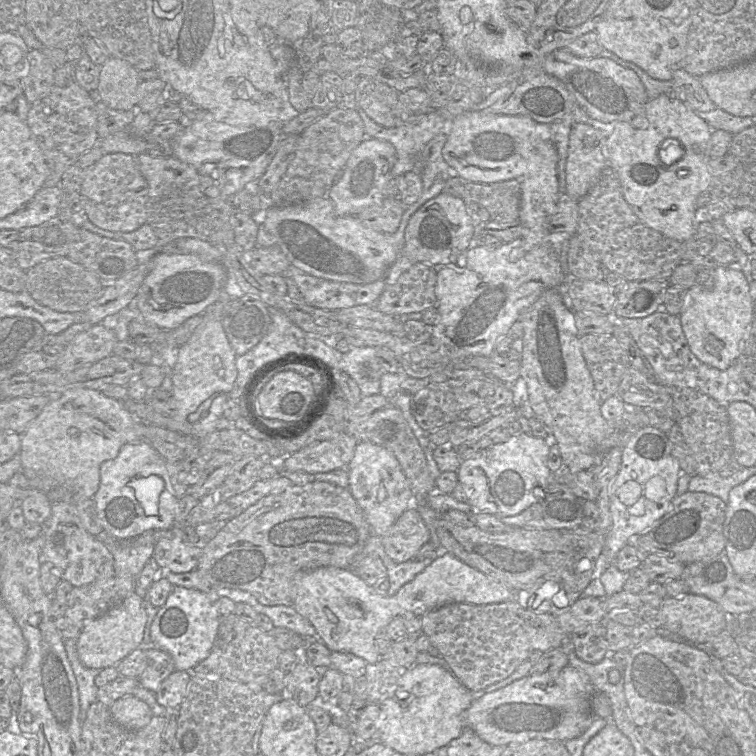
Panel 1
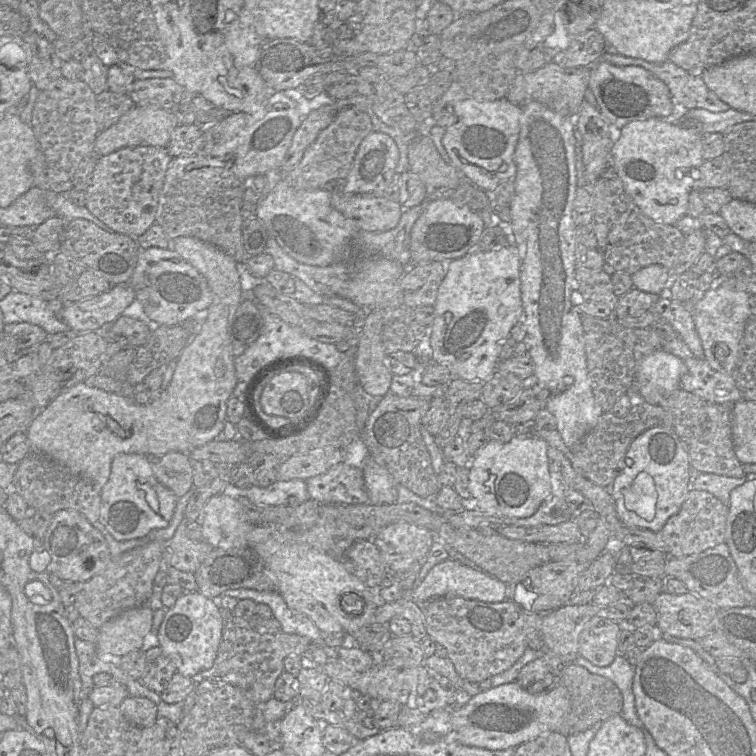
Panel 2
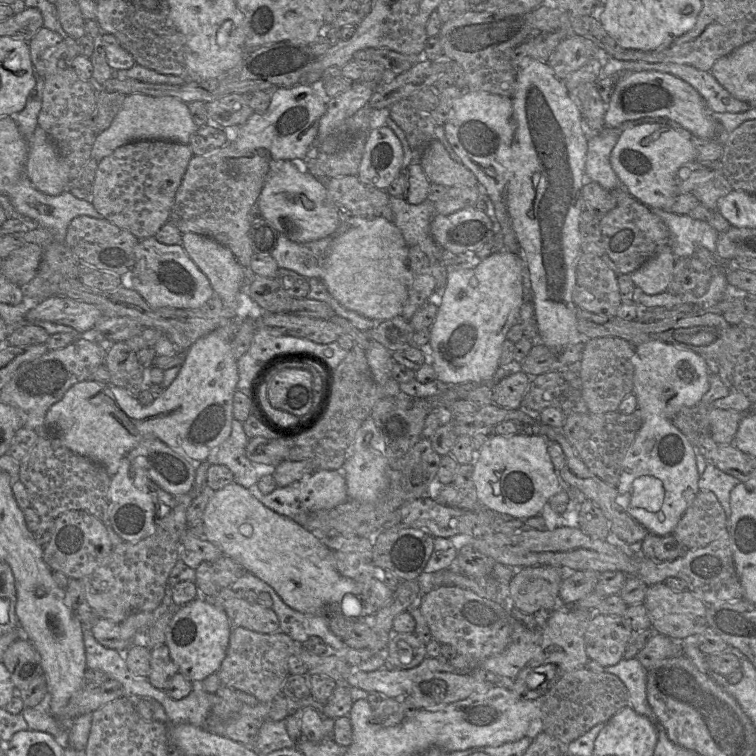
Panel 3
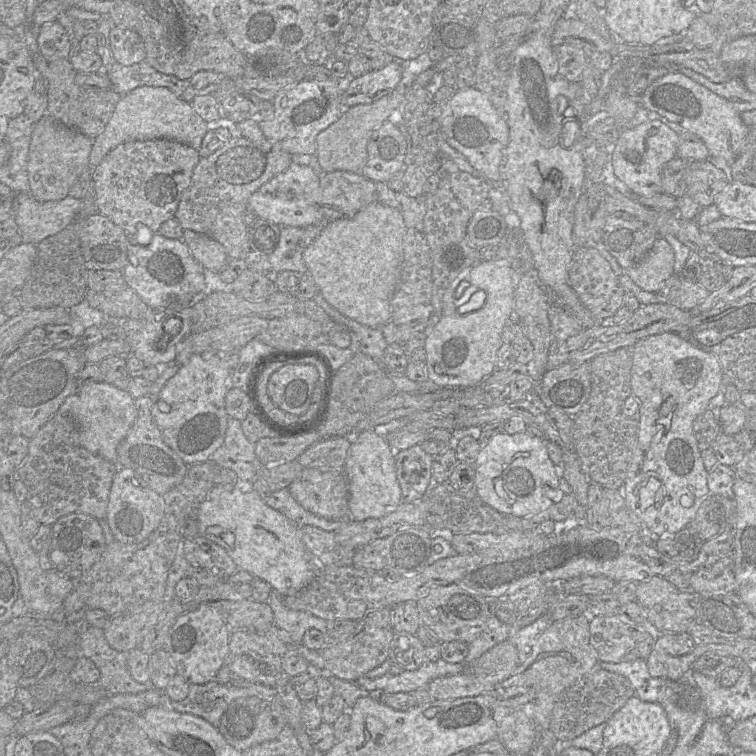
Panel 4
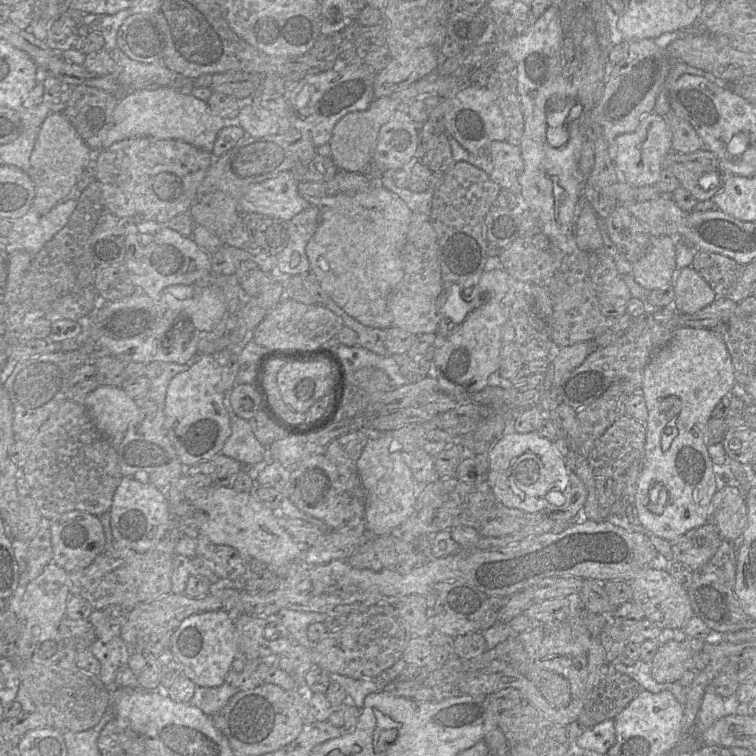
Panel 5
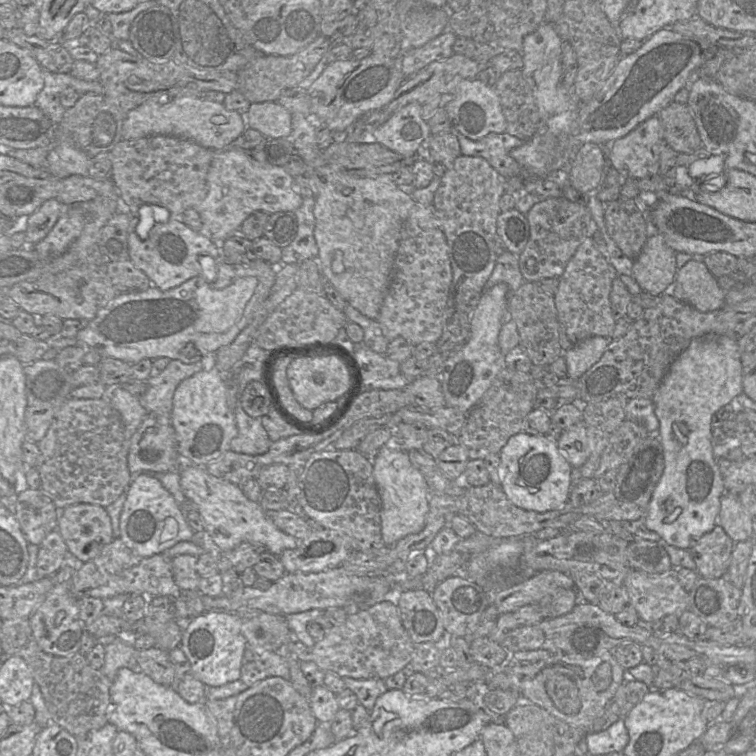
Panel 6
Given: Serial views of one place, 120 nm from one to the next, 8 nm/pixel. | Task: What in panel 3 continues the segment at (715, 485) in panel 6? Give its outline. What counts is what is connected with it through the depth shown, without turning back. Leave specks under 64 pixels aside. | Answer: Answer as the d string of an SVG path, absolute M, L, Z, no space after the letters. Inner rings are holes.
M652 340L634 347L633 394L637 400L637 411L642 424L635 440L622 463L617 491L619 501L624 510L650 534L667 536L673 534L675 527L700 491L698 481L695 446L673 424L672 417L683 407L692 407L701 402L703 395L709 390L708 369L704 357L690 350L680 349L672 344Z

